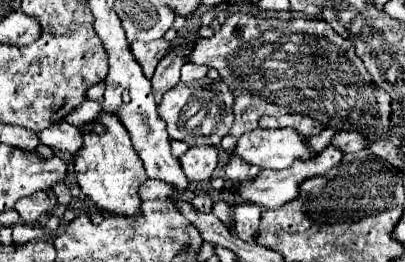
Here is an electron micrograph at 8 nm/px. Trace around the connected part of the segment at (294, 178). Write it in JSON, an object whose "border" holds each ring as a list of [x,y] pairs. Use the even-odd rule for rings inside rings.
{"border":[[[334,145],[326,147],[318,157],[316,161],[294,161],[292,167],[288,169],[282,169],[282,171],[270,171],[270,169],[264,169],[260,171],[254,179],[250,181],[242,181],[242,183],[236,183],[234,185],[234,193],[238,193],[242,197],[242,201],[248,201],[248,203],[256,203],[256,205],[262,205],[266,209],[276,209],[276,207],[282,207],[286,205],[288,201],[296,199],[296,191],[300,187],[300,183],[310,177],[310,175],[316,175],[316,173],[328,173],[328,169],[332,169],[336,163],[340,163],[342,159],[342,151]]]}

